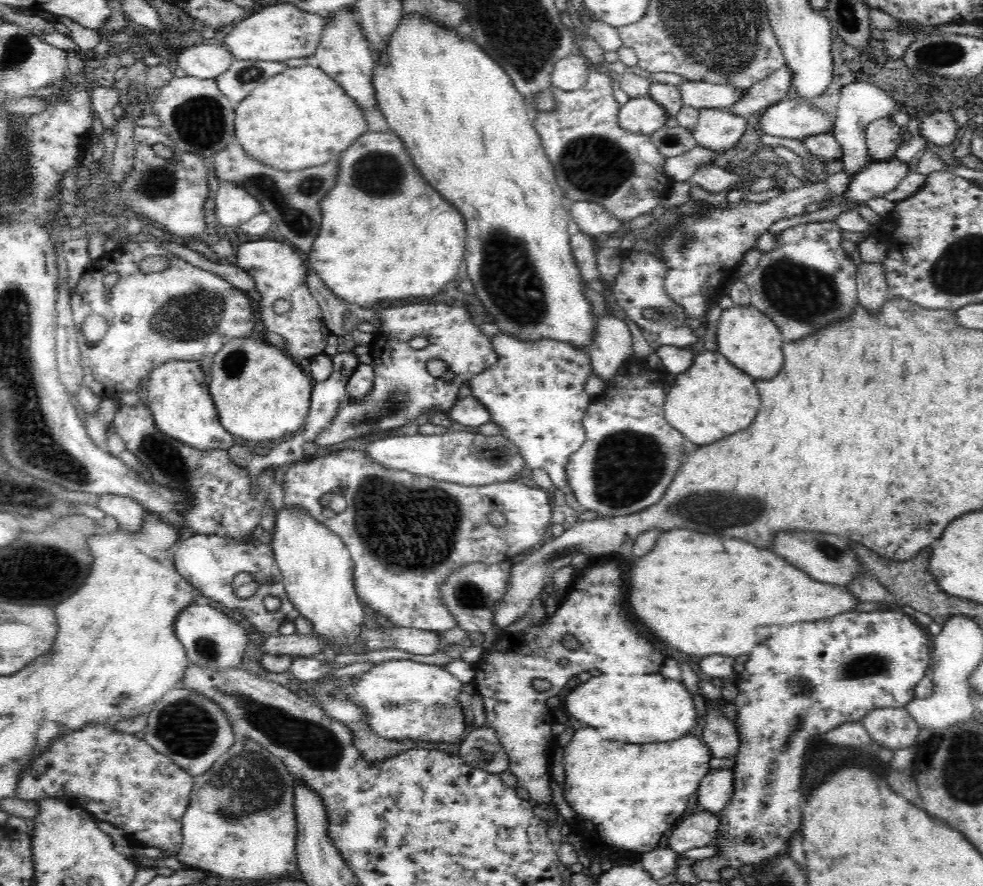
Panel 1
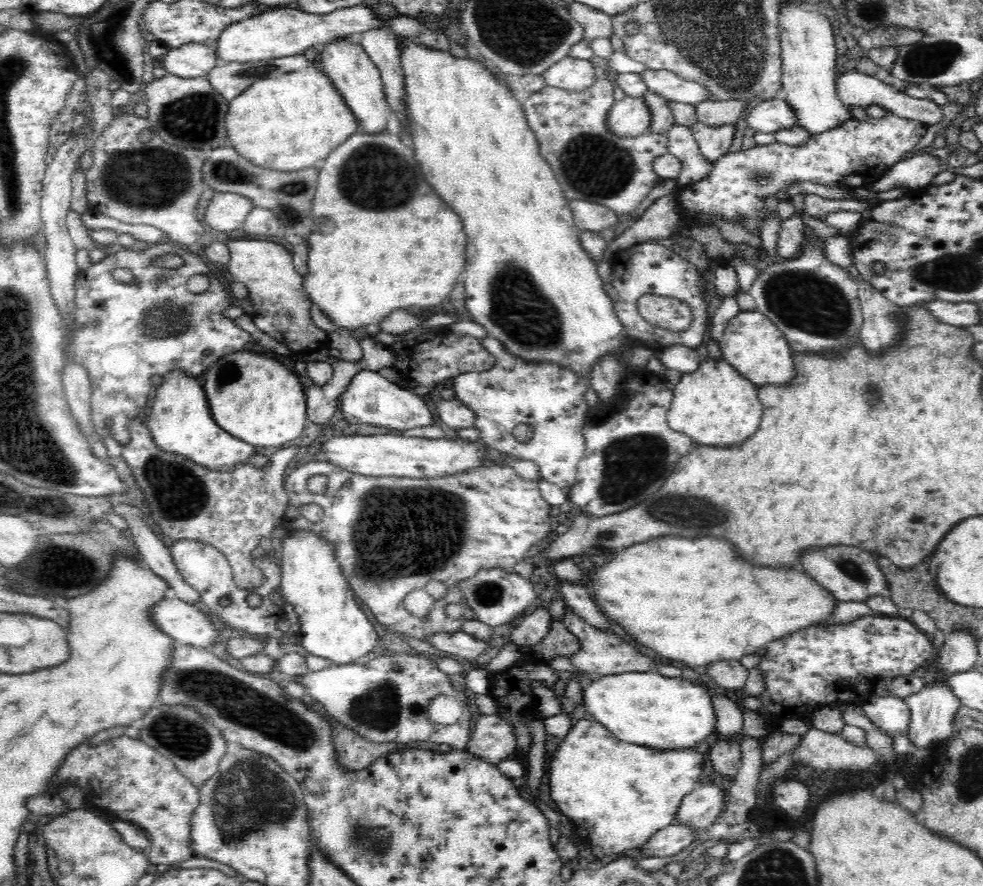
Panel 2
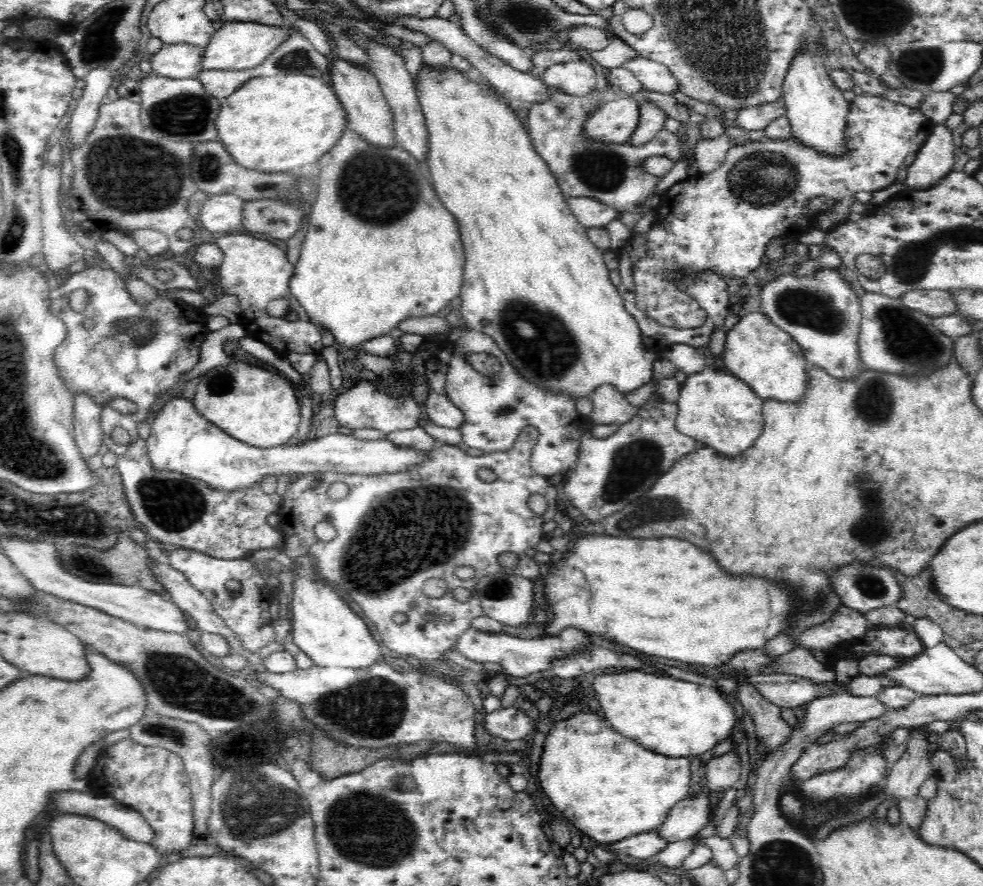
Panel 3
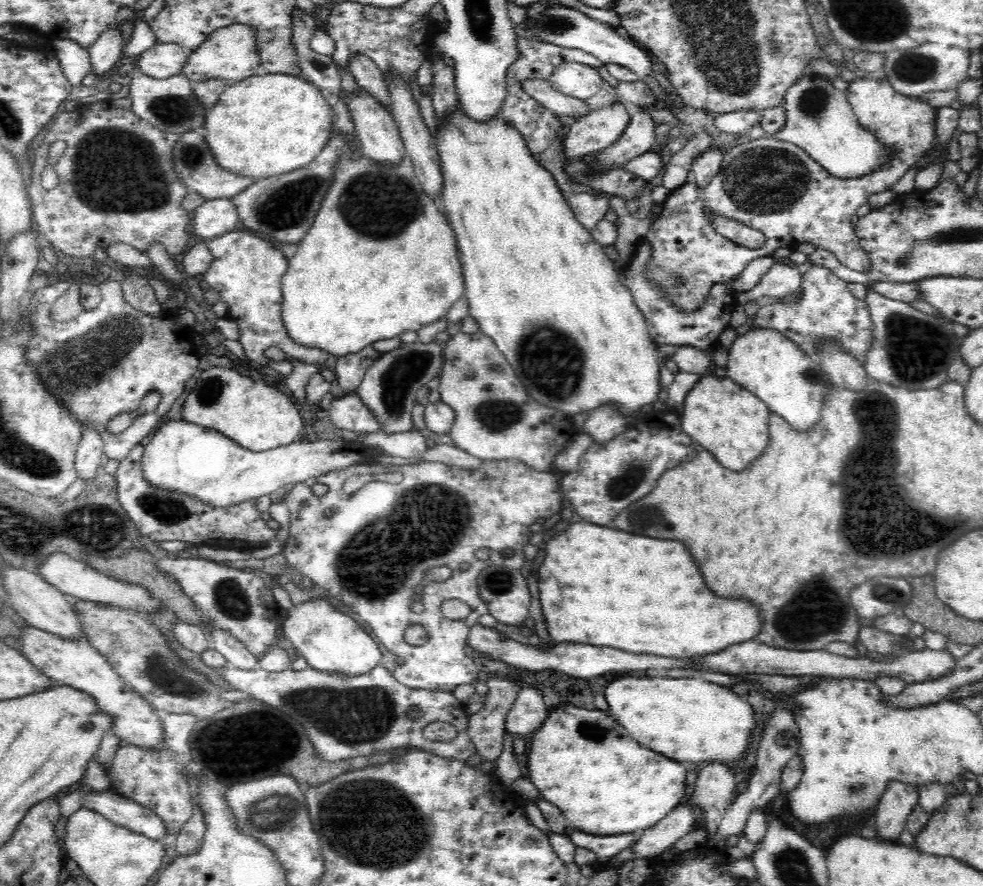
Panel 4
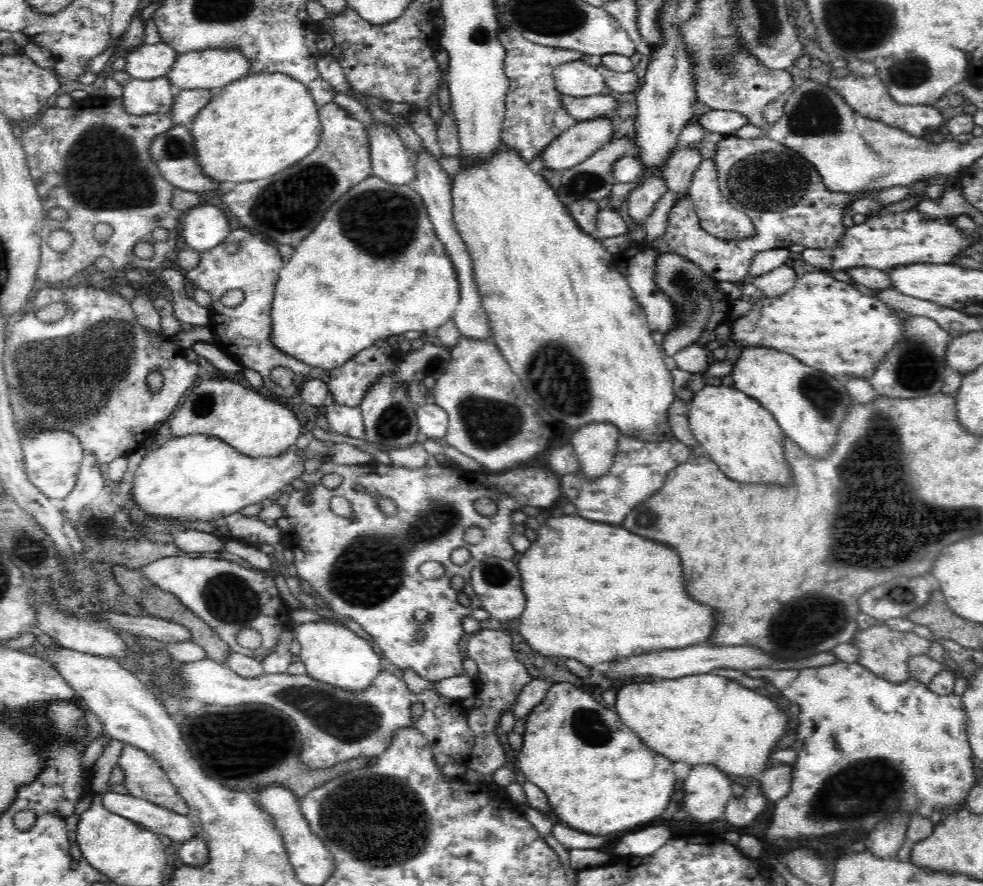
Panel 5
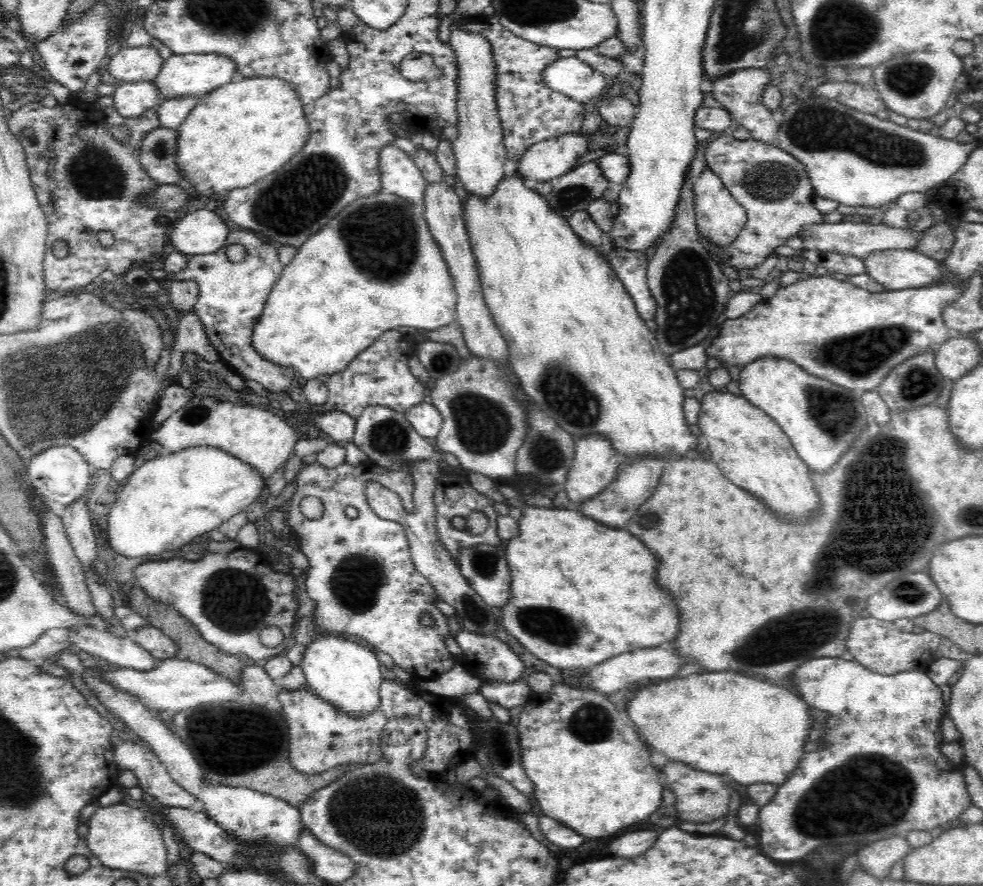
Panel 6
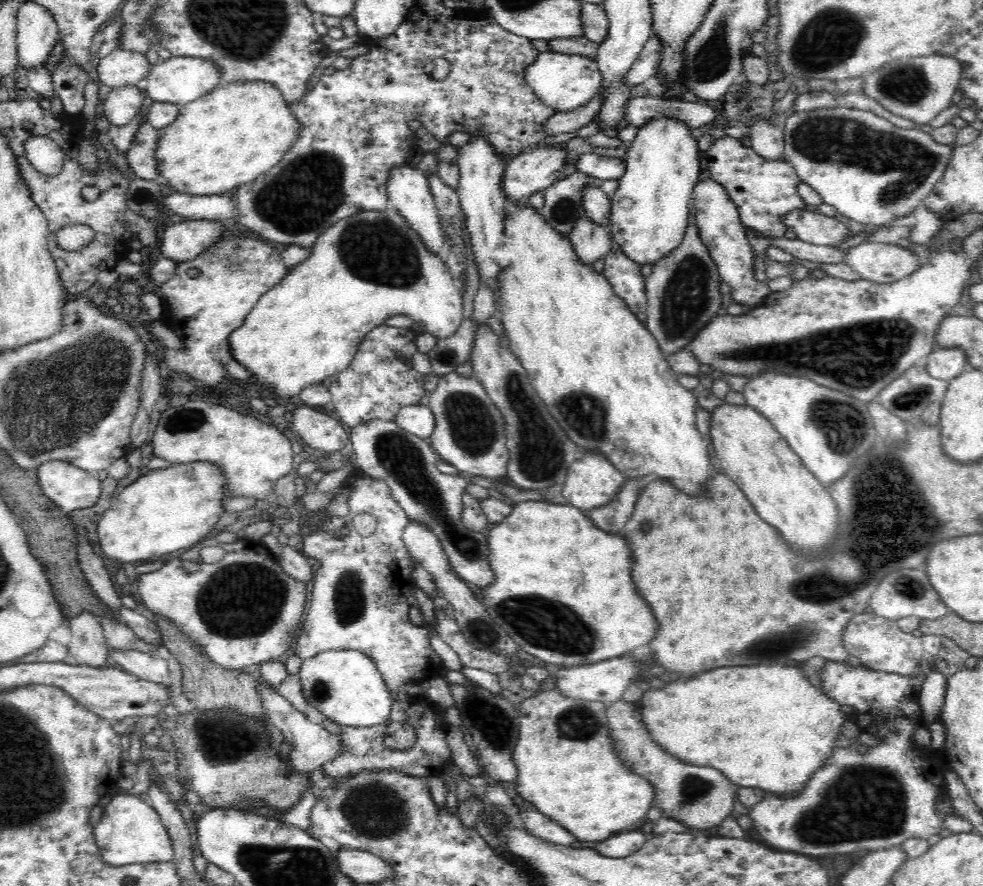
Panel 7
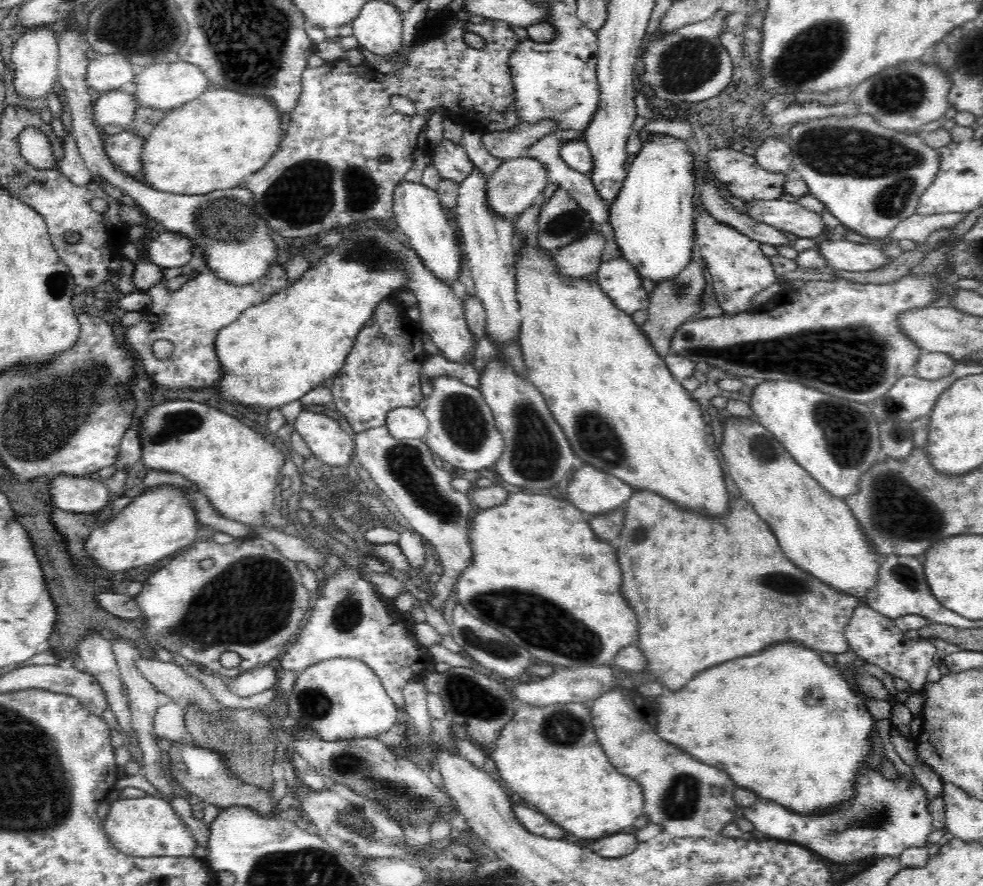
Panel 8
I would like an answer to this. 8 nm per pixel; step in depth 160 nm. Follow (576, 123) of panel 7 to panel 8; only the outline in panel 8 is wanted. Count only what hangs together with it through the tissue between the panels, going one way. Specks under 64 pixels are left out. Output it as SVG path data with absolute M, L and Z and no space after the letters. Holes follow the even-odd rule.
M540 120L534 124L522 122L508 130L485 132L481 141L494 158L507 161L524 157L531 144L542 138L542 135L556 132L558 129L561 128L553 120Z

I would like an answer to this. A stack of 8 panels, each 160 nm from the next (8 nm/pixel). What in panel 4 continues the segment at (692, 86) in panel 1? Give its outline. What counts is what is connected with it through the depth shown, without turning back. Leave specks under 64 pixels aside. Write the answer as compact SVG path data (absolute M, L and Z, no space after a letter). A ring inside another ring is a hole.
M546 1L532 3L526 6L528 12L527 29L532 32L533 38L538 41L555 44L566 48L576 48L583 50L599 58L606 66L618 64L638 74L638 76L648 76L652 74L653 62L647 51L642 50L642 46L632 45L632 39L620 29L610 27L606 22L600 22L576 10L569 8L562 3Z

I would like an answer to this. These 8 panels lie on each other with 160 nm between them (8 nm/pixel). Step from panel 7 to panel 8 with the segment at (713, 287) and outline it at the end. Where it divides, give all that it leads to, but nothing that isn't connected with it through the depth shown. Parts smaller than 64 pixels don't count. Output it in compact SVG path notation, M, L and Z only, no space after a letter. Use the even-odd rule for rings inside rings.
M691 260L688 267L673 280L656 284L656 288L650 295L649 304L646 308L648 311L647 320L640 328L661 357L665 357L670 353L669 348L674 332L682 324L696 319L694 314L700 310L700 305L704 304L702 301L702 295L706 289L704 273L706 273L706 263L704 261L696 263Z

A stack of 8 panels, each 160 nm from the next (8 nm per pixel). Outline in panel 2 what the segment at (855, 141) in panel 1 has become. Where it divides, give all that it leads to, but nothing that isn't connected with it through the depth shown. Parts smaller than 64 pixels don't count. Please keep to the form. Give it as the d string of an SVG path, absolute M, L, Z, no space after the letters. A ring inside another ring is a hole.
M846 72L837 77L836 92L840 101L850 109L852 106L862 106L866 108L869 104L877 104L886 111L892 111L902 118L909 118L910 120L917 120L918 122L933 125L942 120L942 107L934 100L927 98L913 98L904 91L898 89L878 80L870 75L862 74L862 72Z

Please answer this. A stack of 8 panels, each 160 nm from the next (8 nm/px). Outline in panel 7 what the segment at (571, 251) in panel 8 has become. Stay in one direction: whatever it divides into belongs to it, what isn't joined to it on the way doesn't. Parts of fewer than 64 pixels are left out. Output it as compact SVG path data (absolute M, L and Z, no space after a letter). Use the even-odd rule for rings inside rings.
M586 216L578 218L568 237L578 261L584 265L604 258L615 247L608 227L596 224Z

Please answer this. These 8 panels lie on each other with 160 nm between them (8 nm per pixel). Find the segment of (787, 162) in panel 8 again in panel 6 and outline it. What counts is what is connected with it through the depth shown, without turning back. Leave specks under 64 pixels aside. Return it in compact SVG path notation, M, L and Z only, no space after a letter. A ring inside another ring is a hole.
M768 68L734 70L732 74L720 76L711 82L711 92L716 100L721 102L723 108L732 115L732 118L748 130L752 139L766 144L775 144L779 128L778 117L762 102L762 91L768 83L770 83Z

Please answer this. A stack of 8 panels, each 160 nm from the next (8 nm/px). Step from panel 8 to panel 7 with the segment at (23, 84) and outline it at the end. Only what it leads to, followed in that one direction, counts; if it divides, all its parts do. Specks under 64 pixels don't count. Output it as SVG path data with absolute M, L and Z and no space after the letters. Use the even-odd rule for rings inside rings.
M34 1L21 5L17 14L18 65L26 72L44 68L59 34L53 14L44 5Z

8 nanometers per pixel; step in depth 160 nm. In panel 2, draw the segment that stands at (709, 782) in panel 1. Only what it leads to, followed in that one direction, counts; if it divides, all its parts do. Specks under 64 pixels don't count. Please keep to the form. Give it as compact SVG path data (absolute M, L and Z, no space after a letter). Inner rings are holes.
M716 784L697 785L684 798L675 822L696 829L712 826L726 806L726 790Z

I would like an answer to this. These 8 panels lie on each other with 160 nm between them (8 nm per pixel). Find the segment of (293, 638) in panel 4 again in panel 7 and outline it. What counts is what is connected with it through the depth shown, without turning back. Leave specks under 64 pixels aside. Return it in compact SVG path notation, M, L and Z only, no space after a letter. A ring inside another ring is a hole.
M324 650L303 661L298 675L307 703L332 723L374 726L390 718L393 700L389 688L374 661L359 650Z

